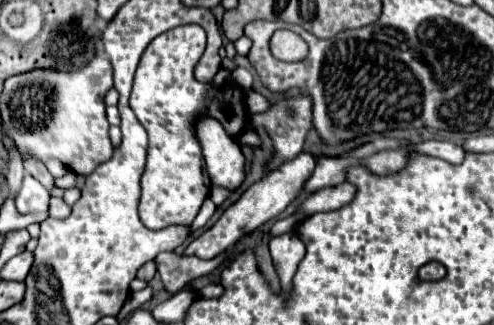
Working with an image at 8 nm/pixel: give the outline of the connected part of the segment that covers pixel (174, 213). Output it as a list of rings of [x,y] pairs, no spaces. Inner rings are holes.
[[[197,24],[173,28],[159,34],[145,48],[135,72],[129,104],[139,122],[149,130],[149,152],[141,178],[139,216],[151,230],[159,230],[169,224],[191,224],[209,194],[205,160],[195,138],[195,116],[201,114],[217,118],[223,128],[229,130],[229,136],[237,136],[247,122],[241,88],[235,84],[219,88],[213,82],[203,84],[195,80],[193,66],[199,62],[199,54],[204,53],[206,43],[206,32]],[[209,88],[215,88],[215,98],[205,104],[205,94]]]

